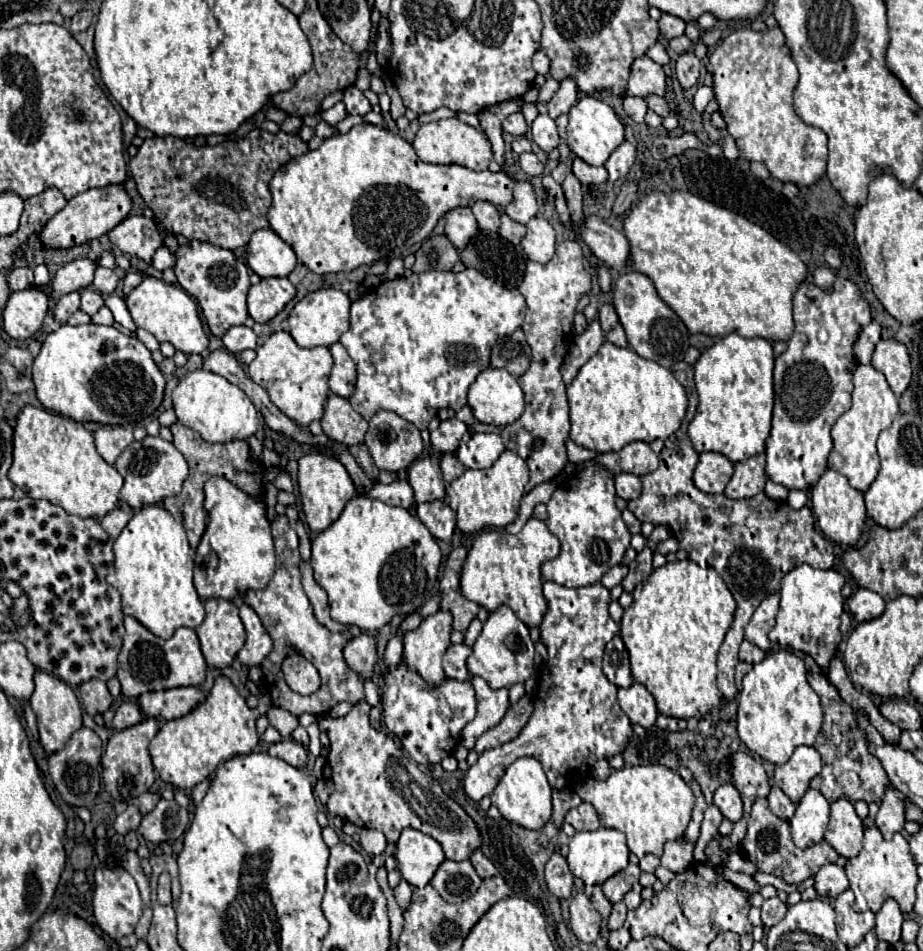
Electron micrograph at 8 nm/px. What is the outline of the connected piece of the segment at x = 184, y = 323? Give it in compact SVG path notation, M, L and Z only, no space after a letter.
M145 276L143 282L125 298L125 302L133 316L133 322L139 328L151 332L159 342L171 342L177 350L185 354L203 354L207 350L209 340L199 320L197 302L179 284L165 284L159 278Z

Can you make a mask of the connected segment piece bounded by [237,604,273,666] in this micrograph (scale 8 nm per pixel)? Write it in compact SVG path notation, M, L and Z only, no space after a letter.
M243 604L239 608L239 612L241 612L241 620L245 624L247 640L245 640L245 646L237 654L237 660L243 662L245 666L261 664L269 656L269 652L273 648L273 640L267 634L267 630L263 628L263 624L261 624L259 616L255 614L255 610L251 610L247 604Z

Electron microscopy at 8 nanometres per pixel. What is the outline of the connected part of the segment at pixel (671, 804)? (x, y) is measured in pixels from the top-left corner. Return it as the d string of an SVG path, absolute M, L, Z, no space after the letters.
M625 766L613 770L607 780L587 778L575 792L595 806L601 826L621 830L627 836L629 850L639 858L645 854L661 856L667 840L683 836L695 804L691 788L665 766Z

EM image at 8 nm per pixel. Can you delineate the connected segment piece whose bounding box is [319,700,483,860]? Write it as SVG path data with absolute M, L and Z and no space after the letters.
M361 700L343 718L319 716L319 728L327 730L331 738L327 756L333 782L327 802L329 814L341 816L359 828L381 830L387 842L397 842L403 828L415 828L433 836L443 846L447 858L469 860L483 844L477 824L441 790L437 780L425 776L417 768L417 762L413 762L389 734L379 732L369 724L369 710L371 706Z

